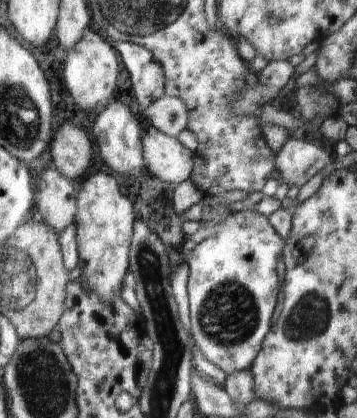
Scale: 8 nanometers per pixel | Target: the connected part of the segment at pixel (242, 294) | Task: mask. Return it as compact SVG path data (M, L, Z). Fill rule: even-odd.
M253 207L230 213L218 222L216 232L198 243L185 258L189 266L187 292L190 310L191 334L196 348L204 358L216 364L224 374L231 375L248 370L262 341L272 324L281 284L276 274L276 264L282 254L284 239L270 225L269 217L262 216Z

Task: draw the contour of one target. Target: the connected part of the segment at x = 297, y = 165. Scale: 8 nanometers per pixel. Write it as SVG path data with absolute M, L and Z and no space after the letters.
M302 135L298 139L287 138L275 157L275 169L290 187L306 184L310 178L332 161L331 155L324 150L320 143L304 141Z

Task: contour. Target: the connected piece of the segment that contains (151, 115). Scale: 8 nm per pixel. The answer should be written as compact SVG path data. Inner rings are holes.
M164 94L141 113L148 117L152 127L171 137L177 137L187 128L188 109L181 98Z

